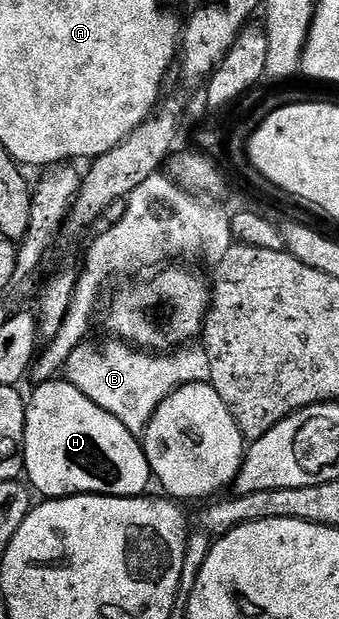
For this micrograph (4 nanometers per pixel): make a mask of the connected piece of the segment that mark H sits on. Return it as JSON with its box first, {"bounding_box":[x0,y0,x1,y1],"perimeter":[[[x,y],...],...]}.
{"bounding_box":[24,380,153,499],"perimeter":[[[67,380],[42,382],[26,402],[24,425],[24,469],[31,489],[45,499],[71,498],[74,494],[101,494],[111,498],[139,498],[147,495],[148,482],[153,481],[152,469],[146,460],[141,439],[132,434],[110,412],[98,408],[74,384]]]}

